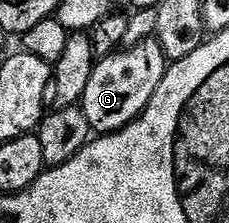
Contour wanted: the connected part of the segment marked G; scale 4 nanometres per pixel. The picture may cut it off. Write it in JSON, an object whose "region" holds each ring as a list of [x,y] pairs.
{"region":[[[146,45],[120,48],[92,65],[81,103],[88,131],[99,136],[117,132],[139,117],[139,113],[149,104],[157,84],[163,78],[165,66],[158,57],[151,58],[147,49]]]}

